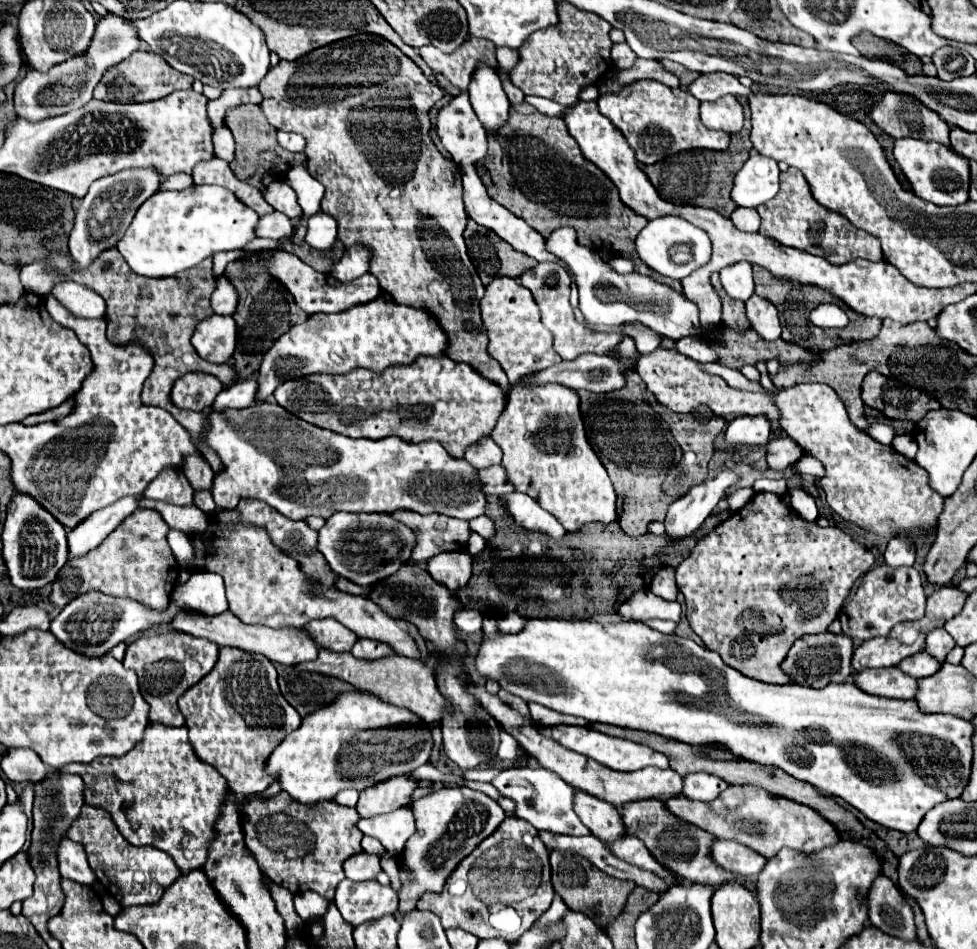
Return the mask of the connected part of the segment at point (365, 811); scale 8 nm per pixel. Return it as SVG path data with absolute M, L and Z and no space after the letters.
M412 774L386 778L384 782L380 782L380 786L372 786L360 792L356 810L360 816L370 818L376 814L388 814L392 810L410 806L414 788L416 788L416 778Z

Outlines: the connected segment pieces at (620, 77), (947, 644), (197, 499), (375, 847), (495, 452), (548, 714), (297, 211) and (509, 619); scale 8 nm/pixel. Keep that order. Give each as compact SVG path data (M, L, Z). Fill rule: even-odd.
M638 58L632 68L622 70L622 72L616 72L616 78L608 80L608 82L600 88L600 92L616 92L616 90L620 90L622 86L626 86L628 82L636 82L636 80L658 80L658 82L670 86L670 88L678 88L678 86L680 86L678 78L676 78L672 72L664 70L664 66L662 66L658 60Z
M944 628L932 630L932 632L928 634L928 638L926 638L926 652L932 654L934 658L938 658L940 662L946 660L946 654L948 654L952 648L954 648L954 640L952 640L952 636L950 636Z
M210 490L194 492L194 504L196 504L202 512L206 512L206 514L212 514L212 512L216 510L216 504L214 504L214 500L212 500Z
M364 836L364 838L362 838L362 850L380 856L380 854L384 852L384 846L382 846L376 838L372 838L372 836Z
M488 436L482 438L482 442L476 442L472 446L468 446L468 450L464 452L464 458L476 466L476 468L488 468L492 464L500 464L502 462L502 450L498 448L498 444Z
M528 702L528 708L530 708L530 716L540 726L558 726L558 724L582 724L582 726L586 726L584 720L578 720L578 718L572 718L572 716L566 716L566 714L560 714L560 712L554 712L554 710L544 708L544 706L536 704L536 702Z
M272 182L272 186L268 186L268 190L262 192L264 200L278 212L286 214L288 218L298 218L302 214L302 208L296 202L296 194L294 190L284 182Z
M506 614L504 618L498 620L500 626L500 634L512 634L512 632L520 632L524 630L524 622L528 622L528 616L522 614Z

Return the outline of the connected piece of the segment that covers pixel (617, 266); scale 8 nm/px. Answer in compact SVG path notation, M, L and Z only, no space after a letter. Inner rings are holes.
M618 256L618 258L614 258L614 260L610 262L610 266L612 266L616 272L620 272L620 274L632 272L632 270L636 268L636 264L634 264L634 258L632 258L632 256Z

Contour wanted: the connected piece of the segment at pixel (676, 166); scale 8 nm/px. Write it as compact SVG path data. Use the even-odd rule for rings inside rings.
M746 108L744 128L738 134L732 134L732 142L726 152L714 152L714 150L680 152L680 154L664 158L652 166L642 166L642 170L664 200L668 200L672 204L690 204L690 206L712 208L728 218L732 214L732 210L736 208L736 204L730 200L732 182L734 182L736 172L748 160L750 150L752 150L750 116L748 116L748 108Z

